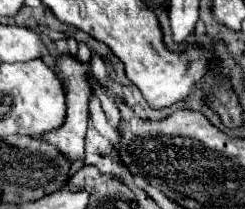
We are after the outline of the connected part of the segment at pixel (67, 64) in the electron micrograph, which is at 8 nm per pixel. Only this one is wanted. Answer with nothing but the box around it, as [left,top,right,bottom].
[37,54,93,164]

